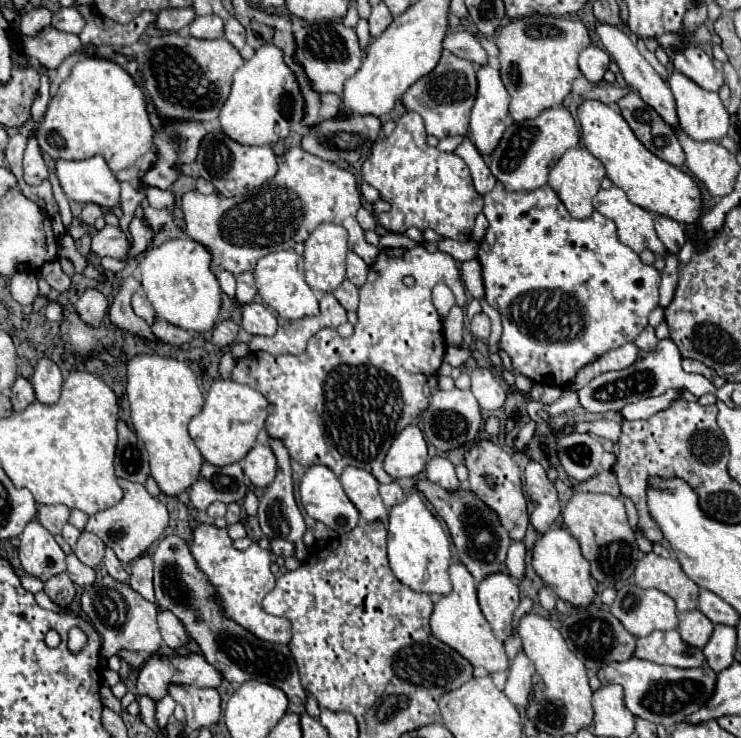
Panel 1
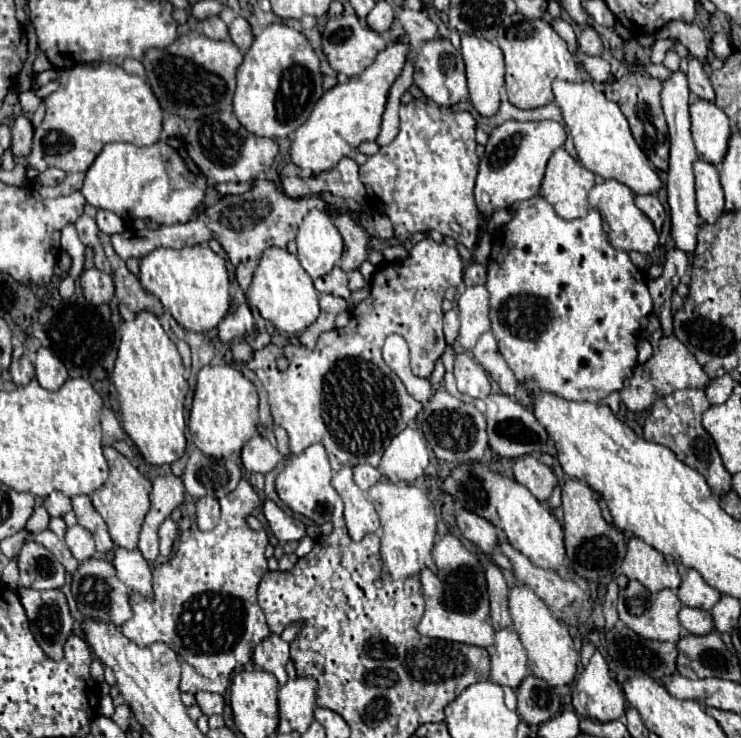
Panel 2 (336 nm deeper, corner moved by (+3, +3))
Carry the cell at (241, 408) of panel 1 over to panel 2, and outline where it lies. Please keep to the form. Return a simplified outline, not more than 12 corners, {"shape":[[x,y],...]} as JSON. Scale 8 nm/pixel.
{"shape":[[231,365],[197,373],[193,443],[237,457],[257,431],[255,385]]}

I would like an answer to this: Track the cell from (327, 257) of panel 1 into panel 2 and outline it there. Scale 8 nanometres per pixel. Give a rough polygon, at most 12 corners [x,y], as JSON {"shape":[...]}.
{"shape":[[311,209],[295,241],[311,279],[341,259],[343,239],[327,211]]}

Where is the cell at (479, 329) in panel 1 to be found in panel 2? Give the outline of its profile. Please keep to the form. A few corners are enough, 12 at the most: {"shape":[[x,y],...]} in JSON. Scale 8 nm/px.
{"shape":[[467,287],[457,299],[459,341],[473,349],[491,329],[487,289]]}

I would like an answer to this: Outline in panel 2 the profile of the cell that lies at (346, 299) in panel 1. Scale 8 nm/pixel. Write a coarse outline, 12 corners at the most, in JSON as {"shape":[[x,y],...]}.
{"shape":[[333,267],[315,281],[319,293],[351,297],[347,275]]}

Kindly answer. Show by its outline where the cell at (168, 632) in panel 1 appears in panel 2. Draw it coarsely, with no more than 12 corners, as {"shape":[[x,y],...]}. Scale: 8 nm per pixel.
{"shape":[[139,549],[113,551],[117,577],[151,597],[151,565]]}

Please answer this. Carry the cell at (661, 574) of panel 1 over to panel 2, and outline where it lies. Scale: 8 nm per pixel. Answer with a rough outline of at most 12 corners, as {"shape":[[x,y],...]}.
{"shape":[[639,537],[627,543],[621,573],[651,593],[677,591],[677,565]]}

